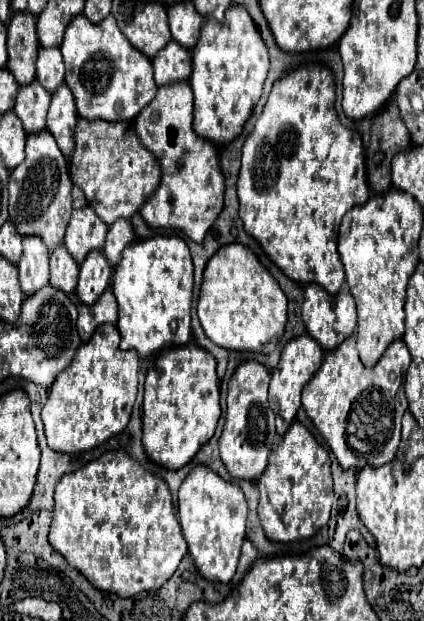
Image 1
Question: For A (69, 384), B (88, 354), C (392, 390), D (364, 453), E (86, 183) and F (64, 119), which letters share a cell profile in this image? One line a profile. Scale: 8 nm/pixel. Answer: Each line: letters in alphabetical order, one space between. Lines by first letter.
A B
C D
E
F

